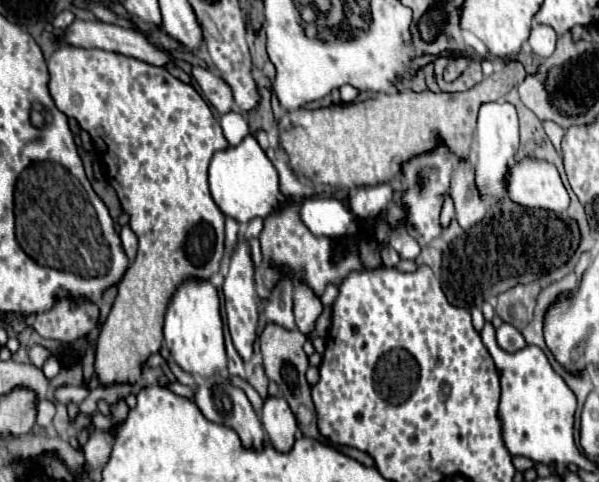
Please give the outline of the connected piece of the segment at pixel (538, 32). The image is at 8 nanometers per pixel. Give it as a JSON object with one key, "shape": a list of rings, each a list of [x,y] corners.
{"shape":[[[535,23],[533,31],[531,31],[531,37],[529,37],[529,45],[533,47],[533,51],[539,59],[551,57],[555,47],[557,47],[555,29],[549,27],[549,25],[543,25],[543,23]]]}

